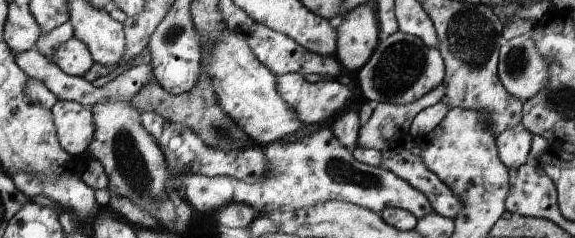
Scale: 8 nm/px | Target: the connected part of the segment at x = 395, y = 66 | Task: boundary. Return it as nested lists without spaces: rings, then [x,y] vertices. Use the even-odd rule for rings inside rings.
[[[396,31],[377,46],[365,68],[357,73],[357,89],[367,102],[407,105],[443,84],[446,71],[444,56],[437,48],[425,45],[418,37]]]

